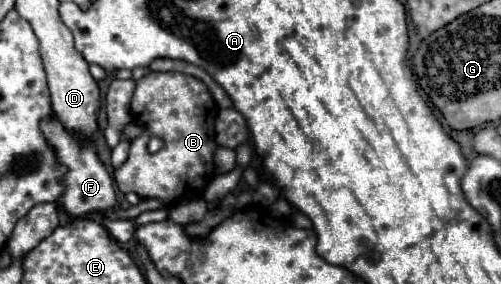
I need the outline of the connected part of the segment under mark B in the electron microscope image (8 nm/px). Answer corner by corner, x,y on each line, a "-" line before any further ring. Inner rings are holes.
149,73
137,81
131,99
133,121
143,133
131,141
127,161
115,171
119,191
133,191
141,199
159,199
163,205
177,205
187,199
203,197
205,187
215,175
213,153
215,143
215,117
217,103
213,101
207,85
185,73
-
151,137
161,137
165,145
151,155
147,143

